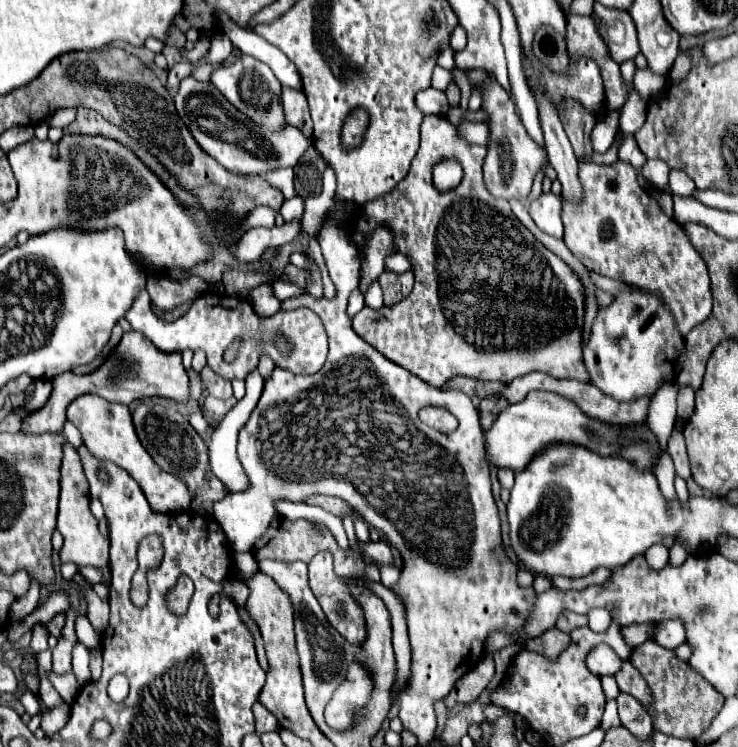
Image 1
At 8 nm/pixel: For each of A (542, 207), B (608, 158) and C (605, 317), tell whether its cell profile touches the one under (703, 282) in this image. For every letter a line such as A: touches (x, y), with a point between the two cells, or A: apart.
A: touches (561, 217)
B: touches (598, 165)
C: touches (664, 305)

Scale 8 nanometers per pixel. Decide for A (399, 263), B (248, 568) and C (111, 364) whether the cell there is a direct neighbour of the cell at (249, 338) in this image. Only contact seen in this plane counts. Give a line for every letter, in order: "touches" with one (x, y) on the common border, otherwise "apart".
A: apart
B: apart
C: touches (154, 342)

